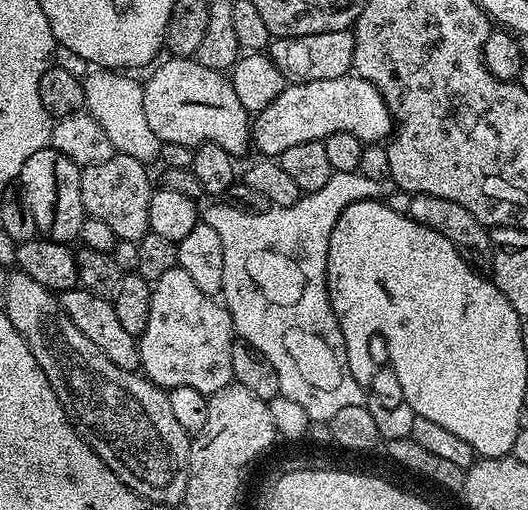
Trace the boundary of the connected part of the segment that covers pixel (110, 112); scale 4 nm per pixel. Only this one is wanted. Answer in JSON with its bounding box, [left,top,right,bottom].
[83,70,161,162]

